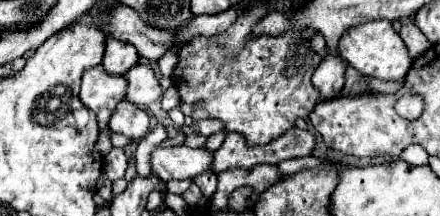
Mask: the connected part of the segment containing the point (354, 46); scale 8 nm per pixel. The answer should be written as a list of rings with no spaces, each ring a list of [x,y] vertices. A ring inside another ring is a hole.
[[[368,21],[358,27],[350,27],[338,43],[338,53],[360,75],[376,77],[382,81],[398,81],[412,67],[408,49],[406,49],[402,37],[392,29],[390,21]]]

